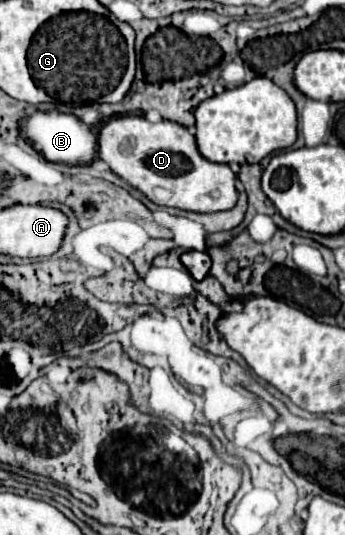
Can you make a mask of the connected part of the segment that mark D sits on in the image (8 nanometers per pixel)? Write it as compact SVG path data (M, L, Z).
M118 116L104 124L98 138L98 158L104 160L114 174L130 182L134 188L144 192L148 200L160 204L160 206L174 206L180 210L190 212L218 212L218 210L230 210L236 206L238 190L236 190L236 174L228 164L216 164L206 160L196 144L196 138L176 122L162 120L158 124L148 122L142 116Z

